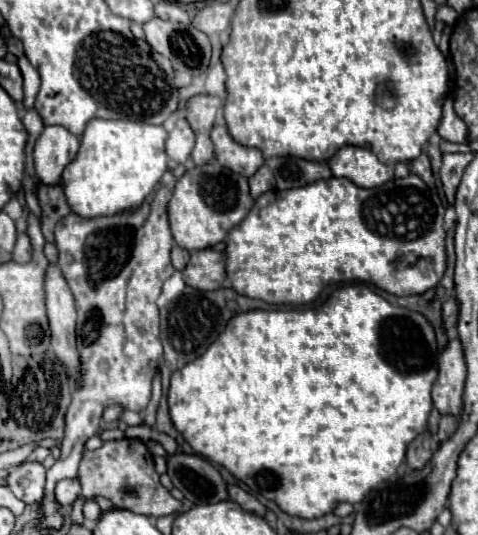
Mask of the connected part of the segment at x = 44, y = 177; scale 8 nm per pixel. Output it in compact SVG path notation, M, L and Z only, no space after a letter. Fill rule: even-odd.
M47 125L35 141L33 157L35 171L41 183L59 185L63 169L75 159L79 151L79 139L65 127Z

